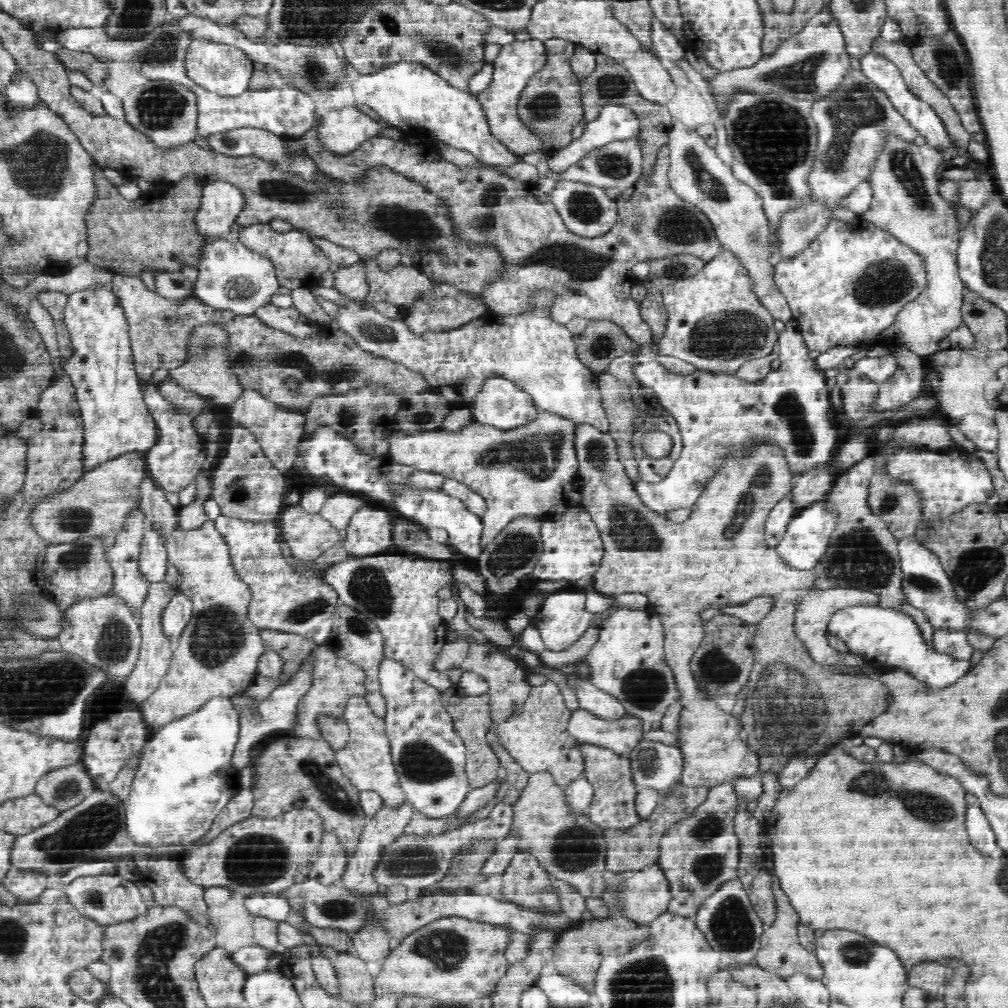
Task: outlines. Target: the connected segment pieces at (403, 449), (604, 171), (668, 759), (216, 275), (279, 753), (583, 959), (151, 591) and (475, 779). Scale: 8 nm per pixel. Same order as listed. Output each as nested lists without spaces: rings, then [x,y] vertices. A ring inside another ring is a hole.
[[[537,410],[536,418],[533,418],[531,422],[523,426],[518,426],[512,429],[500,429],[494,427],[492,425],[483,424],[483,423],[474,423],[472,426],[468,426],[468,428],[464,428],[464,430],[460,430],[460,432],[446,432],[441,429],[437,429],[434,431],[414,431],[414,432],[406,432],[400,430],[384,430],[382,431],[382,436],[386,436],[386,442],[388,442],[388,446],[390,446],[390,458],[394,460],[394,463],[417,467],[419,470],[424,470],[425,472],[436,472],[442,474],[445,478],[454,478],[467,484],[470,488],[473,488],[480,496],[484,497],[486,507],[483,514],[483,536],[481,541],[481,546],[487,546],[498,534],[500,530],[504,529],[506,523],[510,522],[514,516],[518,516],[518,514],[531,514],[532,516],[550,516],[555,511],[560,511],[564,509],[568,509],[572,506],[571,502],[571,494],[576,487],[576,479],[575,473],[579,468],[578,458],[577,458],[577,450],[576,450],[576,432],[578,432],[579,424],[576,421],[572,420],[572,418],[566,418],[563,415],[556,414],[554,411],[548,410]]]
[[[634,137],[626,140],[612,140],[612,142],[606,142],[604,146],[594,146],[592,150],[584,154],[584,158],[580,158],[578,162],[572,164],[562,174],[550,172],[546,158],[547,154],[543,152],[534,152],[534,154],[525,154],[522,156],[524,162],[536,166],[538,177],[550,177],[555,182],[561,180],[578,180],[602,188],[618,188],[620,192],[624,191],[624,188],[634,186],[634,183],[640,178],[642,170],[642,153],[640,152],[640,145],[638,145],[638,141]]]
[[[658,738],[642,739],[629,757],[638,787],[651,786],[663,795],[681,778],[684,761],[681,748]]]
[[[217,237],[207,246],[198,268],[199,275],[195,285],[195,297],[204,304],[216,309],[232,311],[238,316],[252,316],[262,306],[271,302],[271,298],[278,293],[279,282],[277,281],[274,265],[263,254],[250,250],[242,244],[238,237]]]
[[[285,736],[268,744],[260,749],[258,757],[254,760],[255,775],[253,789],[252,815],[276,816],[293,807],[312,806],[323,815],[325,832],[333,832],[340,837],[342,844],[349,853],[354,852],[359,845],[360,837],[363,836],[364,829],[370,821],[371,816],[366,813],[359,803],[357,786],[352,784],[350,778],[344,774],[341,766],[337,762],[335,747],[324,740],[297,739],[294,736]]]
[[[615,913],[604,919],[592,918],[573,922],[572,926],[563,931],[556,942],[554,950],[554,964],[560,974],[572,976],[576,983],[580,984],[584,990],[588,990],[590,996],[594,996],[594,980],[598,974],[598,968],[603,964],[606,957],[620,955],[636,946],[644,943],[650,938],[650,925],[636,925],[626,918],[622,918]]]
[[[157,579],[156,582],[150,582],[148,592],[146,592],[144,600],[140,604],[141,607],[138,609],[143,638],[142,646],[131,674],[123,683],[126,686],[126,692],[130,694],[130,698],[134,700],[135,705],[140,705],[145,698],[148,698],[168,672],[177,642],[176,639],[170,638],[166,633],[163,625],[163,612],[174,594],[176,594],[176,587],[170,585],[164,579]]]
[[[451,685],[446,691],[441,691],[445,709],[453,716],[456,730],[464,739],[467,748],[467,763],[465,770],[469,778],[471,788],[482,787],[497,779],[500,767],[500,759],[492,746],[486,743],[486,734],[494,722],[491,717],[491,694],[489,691],[482,694],[468,694],[463,686]]]

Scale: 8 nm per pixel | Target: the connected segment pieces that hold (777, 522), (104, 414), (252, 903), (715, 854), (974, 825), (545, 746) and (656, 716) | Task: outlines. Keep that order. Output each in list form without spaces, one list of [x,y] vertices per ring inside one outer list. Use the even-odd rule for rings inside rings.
[[[785,491],[784,496],[772,506],[766,518],[764,535],[765,544],[772,550],[781,542],[784,537],[788,520],[792,518],[797,506],[794,499],[794,491]]]
[[[110,285],[73,292],[66,301],[65,323],[71,338],[72,356],[64,360],[64,367],[71,375],[82,410],[86,471],[125,451],[145,453],[154,449],[164,440],[164,432],[160,431],[160,424],[156,423],[144,400],[134,370],[124,313],[120,305],[116,304]]]
[[[282,892],[246,897],[245,906],[254,917],[261,915],[278,922],[290,920],[293,912],[292,904],[287,896],[282,895]]]
[[[730,783],[712,786],[704,802],[694,806],[684,818],[670,822],[660,834],[656,864],[669,883],[672,896],[667,911],[669,914],[678,918],[694,918],[706,897],[715,894],[720,886],[739,880],[741,848],[739,835],[735,831],[739,806]]]
[[[980,804],[970,805],[968,807],[966,828],[968,828],[968,836],[970,836],[972,844],[978,850],[984,850],[984,854],[1004,854],[996,846],[996,834],[992,832],[989,820],[986,820]]]
[[[548,680],[544,685],[533,686],[531,697],[523,708],[508,720],[497,724],[495,733],[500,744],[524,770],[530,773],[547,770],[560,786],[565,787],[585,769],[581,742],[567,731],[571,714],[572,711],[566,707],[558,686]]]
[[[619,609],[598,627],[599,639],[582,660],[590,666],[591,673],[587,678],[592,680],[594,686],[619,698],[627,712],[642,718],[647,725],[654,720],[661,720],[668,706],[678,701],[675,697],[678,688],[675,685],[672,669],[665,661],[664,629],[658,615],[648,610]]]

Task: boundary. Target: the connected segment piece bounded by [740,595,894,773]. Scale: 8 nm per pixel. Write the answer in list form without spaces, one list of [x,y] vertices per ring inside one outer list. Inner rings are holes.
[[[772,596],[772,606],[764,620],[755,628],[755,663],[746,685],[746,709],[740,717],[743,735],[752,750],[760,757],[760,772],[776,772],[790,758],[812,754],[824,746],[836,743],[844,737],[856,736],[862,726],[886,712],[894,701],[894,690],[879,677],[846,674],[834,665],[820,663],[811,654],[807,641],[800,637],[795,627],[797,607],[792,602]]]

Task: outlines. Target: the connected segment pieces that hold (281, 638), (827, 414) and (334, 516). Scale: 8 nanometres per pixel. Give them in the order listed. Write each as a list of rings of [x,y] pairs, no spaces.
[[[260,629],[260,634],[270,649],[282,655],[289,679],[297,671],[297,664],[308,659],[310,650],[317,646],[314,641],[292,633]]]
[[[793,316],[788,318],[785,328],[778,334],[776,347],[779,351],[781,365],[779,369],[768,374],[761,383],[748,383],[728,374],[716,374],[701,371],[690,376],[684,376],[669,371],[653,355],[634,353],[632,358],[632,375],[641,385],[654,390],[658,403],[664,406],[678,422],[682,432],[683,449],[679,460],[674,464],[671,472],[663,481],[650,484],[644,481],[635,483],[636,490],[648,508],[663,515],[678,508],[689,508],[704,490],[704,480],[708,479],[713,471],[717,470],[720,458],[726,456],[728,450],[736,454],[741,451],[741,444],[746,444],[752,435],[770,435],[776,443],[782,444],[786,450],[788,463],[792,464],[792,473],[798,477],[801,473],[816,466],[826,465],[836,446],[837,427],[832,417],[832,406],[829,402],[830,390],[823,370],[817,362],[810,358],[810,349],[803,339],[799,319]]]
[[[338,489],[338,491],[332,495],[332,498],[328,499],[327,504],[323,506],[320,513],[336,528],[347,529],[356,512],[366,507],[378,507],[372,506],[372,504],[374,504],[374,502],[368,500],[361,494],[354,496],[354,494],[350,494],[348,490]]]

